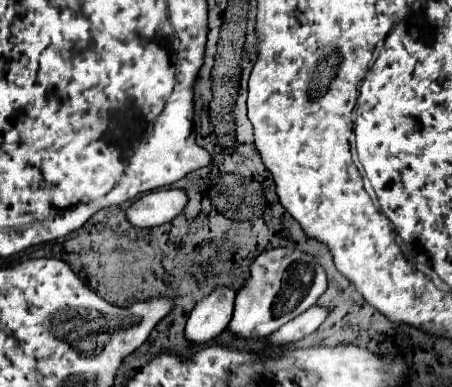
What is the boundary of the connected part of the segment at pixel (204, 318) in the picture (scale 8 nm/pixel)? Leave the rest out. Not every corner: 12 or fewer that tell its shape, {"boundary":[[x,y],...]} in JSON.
{"boundary":[[214,288],[188,316],[186,338],[208,342],[230,322],[236,292]]}

